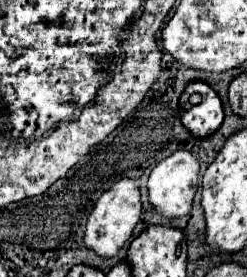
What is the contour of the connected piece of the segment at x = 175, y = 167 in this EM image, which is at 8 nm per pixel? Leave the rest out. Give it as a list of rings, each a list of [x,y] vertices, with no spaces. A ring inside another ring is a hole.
[[[178,149],[176,153],[172,153],[168,159],[160,161],[148,179],[148,201],[150,205],[168,219],[176,219],[176,217],[184,217],[190,213],[192,209],[192,199],[198,187],[198,161],[196,157],[186,151],[186,149]]]

